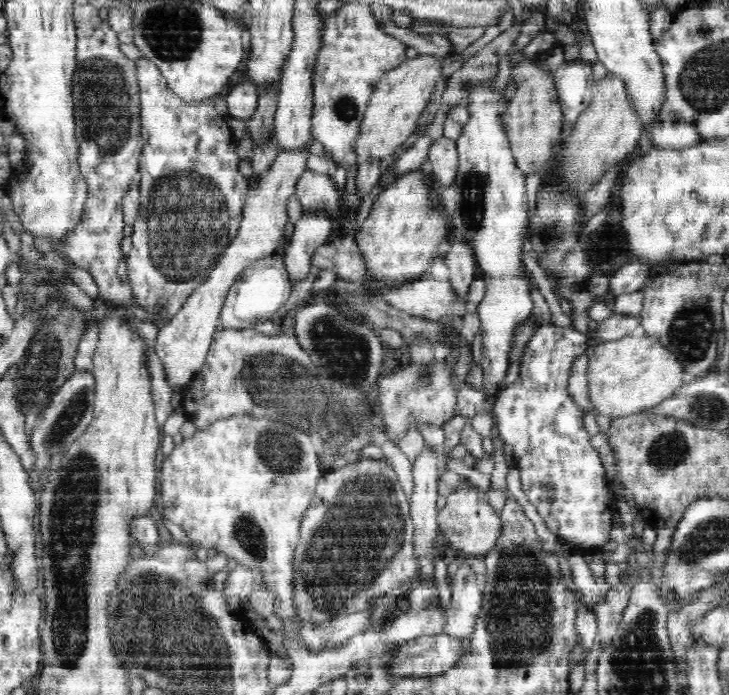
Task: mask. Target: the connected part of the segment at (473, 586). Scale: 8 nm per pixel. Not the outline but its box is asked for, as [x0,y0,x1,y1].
[444,563,483,638]

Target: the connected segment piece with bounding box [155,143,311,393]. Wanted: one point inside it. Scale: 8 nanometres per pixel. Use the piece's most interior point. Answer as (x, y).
(182, 346)

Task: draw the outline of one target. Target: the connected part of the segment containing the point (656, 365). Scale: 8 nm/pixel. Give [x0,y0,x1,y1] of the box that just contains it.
[589,335,688,418]

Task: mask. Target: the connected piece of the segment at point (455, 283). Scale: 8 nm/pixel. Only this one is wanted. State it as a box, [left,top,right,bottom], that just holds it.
[447,242,476,300]

